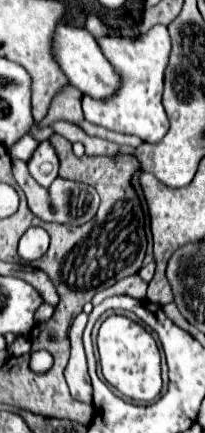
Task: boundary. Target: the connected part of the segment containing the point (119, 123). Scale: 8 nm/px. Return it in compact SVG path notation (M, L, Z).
M154 26L146 34L138 38L122 38L122 36L102 36L96 38L100 50L106 54L108 62L120 74L118 92L112 98L94 100L84 96L82 110L88 122L104 126L112 132L134 134L144 142L160 142L168 132L168 116L162 106L162 88L164 88L164 70L170 56L170 36L166 26Z

